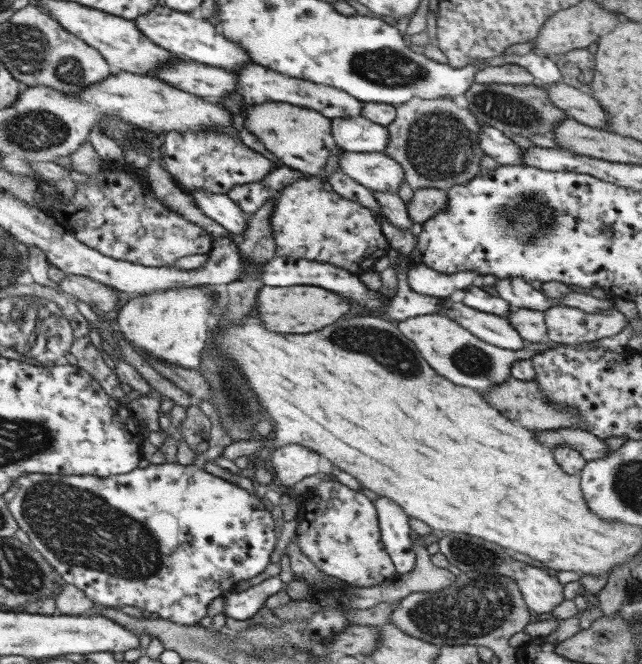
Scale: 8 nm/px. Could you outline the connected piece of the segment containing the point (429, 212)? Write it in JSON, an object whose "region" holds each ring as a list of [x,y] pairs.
{"region":[[[417,188],[407,202],[407,211],[413,223],[423,223],[447,209],[447,191],[437,188]]]}

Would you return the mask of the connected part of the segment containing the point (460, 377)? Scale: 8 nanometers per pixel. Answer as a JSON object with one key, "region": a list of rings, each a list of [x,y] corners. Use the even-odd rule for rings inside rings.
{"region":[[[444,314],[415,316],[401,321],[398,327],[439,376],[482,395],[510,378],[513,362],[529,359],[534,354],[534,346],[528,348],[528,352],[525,349],[512,351],[484,342]]]}

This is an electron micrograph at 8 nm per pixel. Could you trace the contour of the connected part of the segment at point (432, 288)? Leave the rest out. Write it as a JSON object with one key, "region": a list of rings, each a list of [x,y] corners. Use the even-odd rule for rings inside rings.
{"region":[[[415,264],[407,272],[408,286],[418,294],[446,298],[456,290],[478,283],[479,274],[473,270],[463,270],[456,274],[446,274],[432,270],[428,265]]]}

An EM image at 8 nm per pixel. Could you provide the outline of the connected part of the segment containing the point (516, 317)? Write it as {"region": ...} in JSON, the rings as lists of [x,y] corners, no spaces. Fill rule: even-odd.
{"region":[[[515,307],[505,318],[510,321],[510,324],[520,333],[524,340],[530,342],[548,340],[545,313],[542,311]]]}

